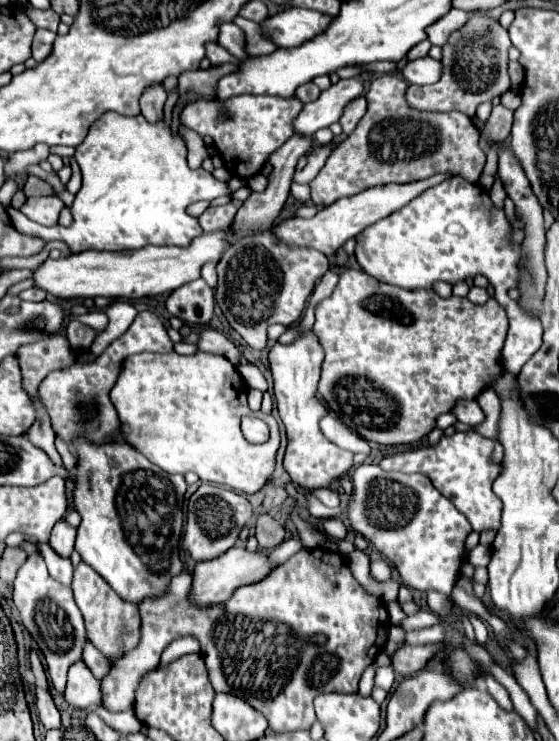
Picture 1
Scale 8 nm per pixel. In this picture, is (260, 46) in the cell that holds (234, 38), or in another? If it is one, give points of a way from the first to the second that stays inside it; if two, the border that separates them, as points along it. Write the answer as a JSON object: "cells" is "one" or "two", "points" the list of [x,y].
{"cells":"two","points":[[233,22],[245,33],[245,50],[246,53],[248,53],[248,56]]}

